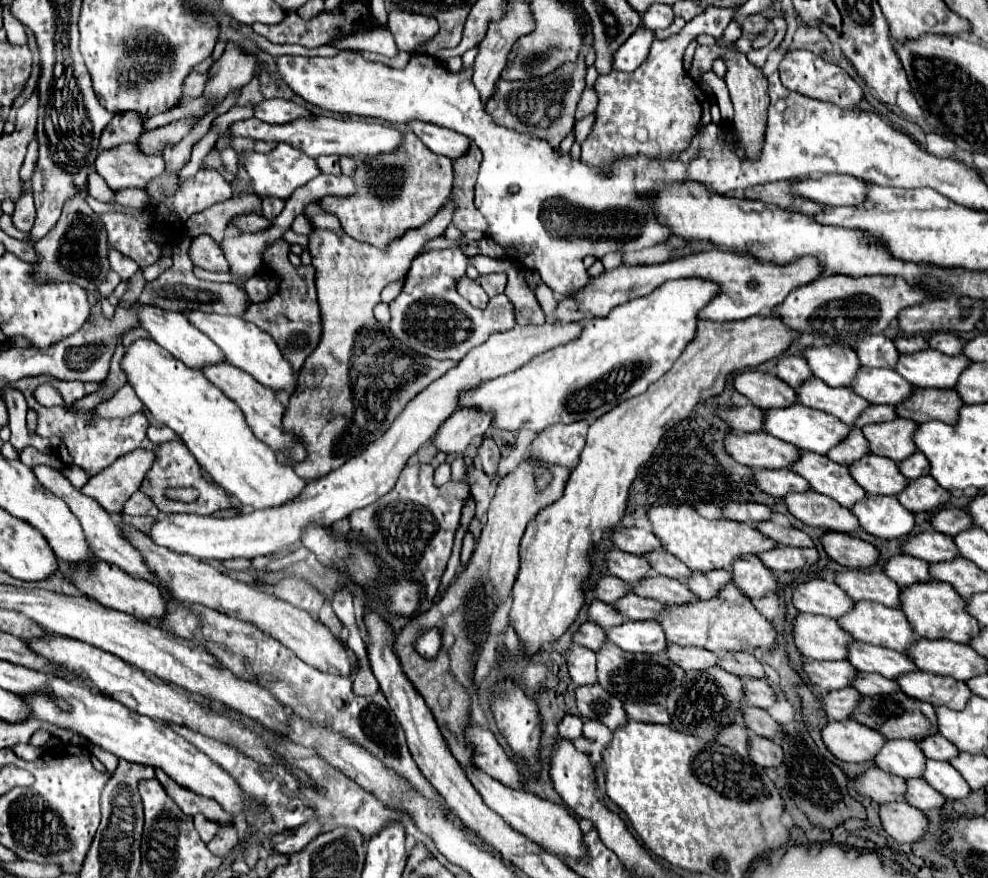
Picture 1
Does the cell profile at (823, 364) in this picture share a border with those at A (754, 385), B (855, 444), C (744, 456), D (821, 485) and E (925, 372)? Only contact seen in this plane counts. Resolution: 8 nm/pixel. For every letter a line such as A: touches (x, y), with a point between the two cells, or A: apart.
A: apart
B: apart
C: apart
D: apart
E: apart

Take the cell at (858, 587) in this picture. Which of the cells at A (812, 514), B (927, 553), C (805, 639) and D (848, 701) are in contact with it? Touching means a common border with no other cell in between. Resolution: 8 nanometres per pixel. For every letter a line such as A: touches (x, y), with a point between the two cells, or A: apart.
A: apart
B: apart
C: apart
D: apart

